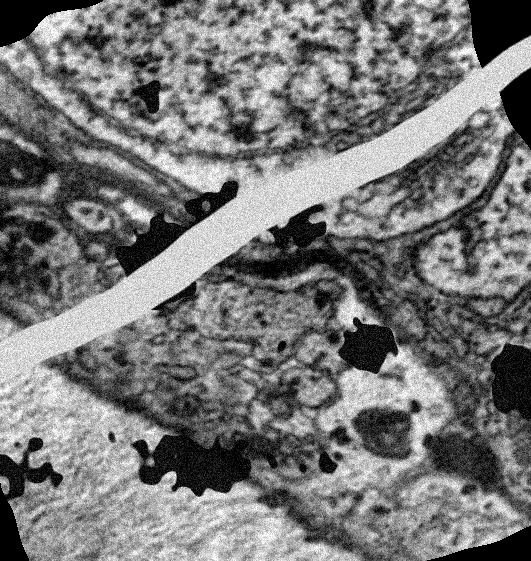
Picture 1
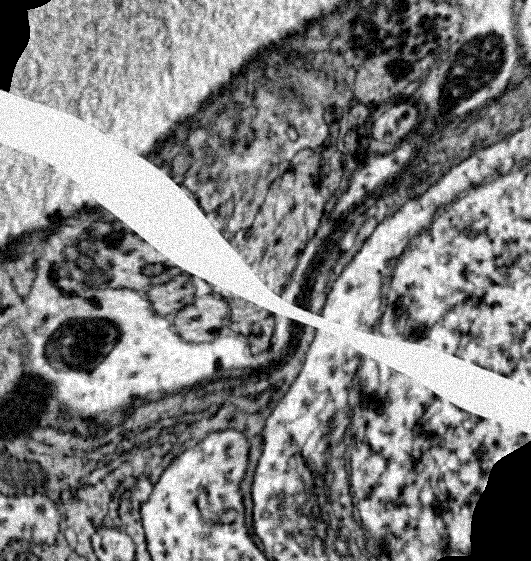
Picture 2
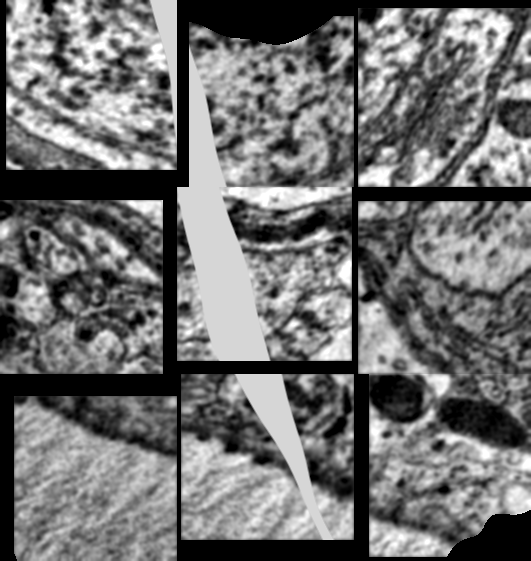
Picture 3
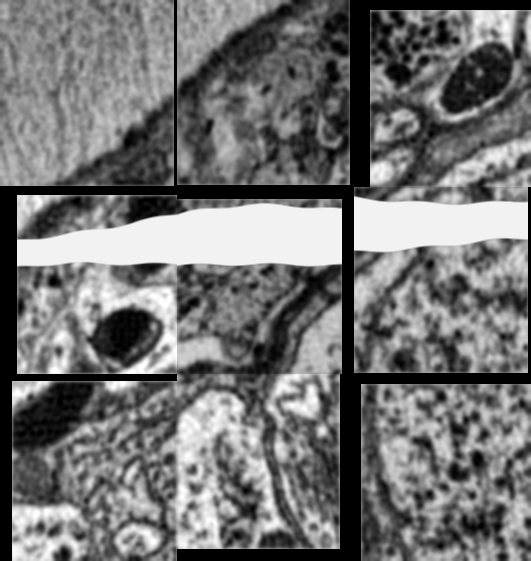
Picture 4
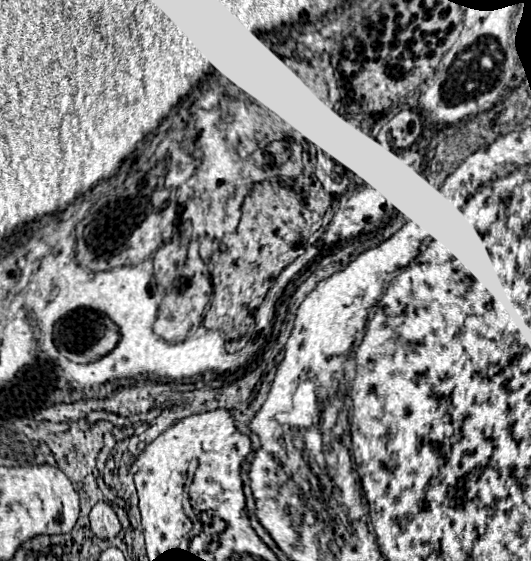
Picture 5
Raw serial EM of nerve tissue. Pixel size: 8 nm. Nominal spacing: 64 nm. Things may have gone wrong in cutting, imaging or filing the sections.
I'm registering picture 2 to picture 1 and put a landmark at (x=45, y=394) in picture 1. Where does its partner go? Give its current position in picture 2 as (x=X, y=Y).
(x=284, y=4)

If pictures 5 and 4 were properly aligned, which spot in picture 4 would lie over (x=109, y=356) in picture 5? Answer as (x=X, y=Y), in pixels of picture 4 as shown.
(x=148, y=350)

